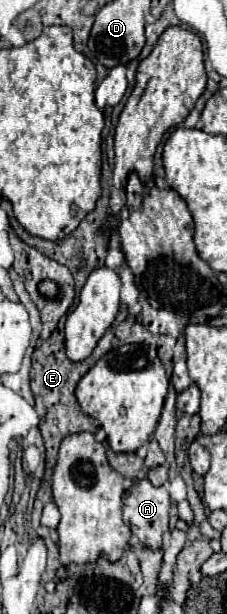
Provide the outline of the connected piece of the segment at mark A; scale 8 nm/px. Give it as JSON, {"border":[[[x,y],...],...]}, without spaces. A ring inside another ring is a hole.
{"border":[[[146,478],[138,480],[134,488],[126,492],[124,510],[124,520],[128,520],[132,534],[136,534],[146,548],[160,550],[162,536],[168,530],[168,490],[164,486],[152,486]]]}

